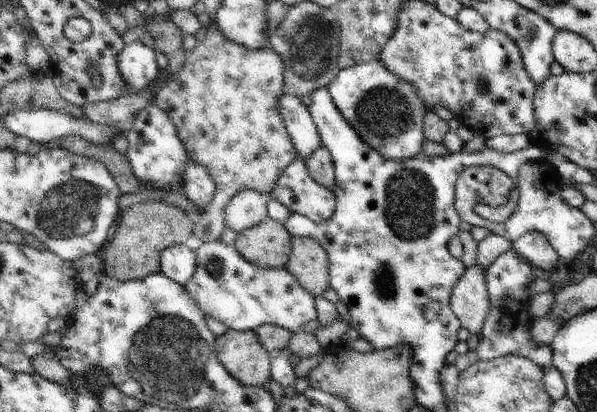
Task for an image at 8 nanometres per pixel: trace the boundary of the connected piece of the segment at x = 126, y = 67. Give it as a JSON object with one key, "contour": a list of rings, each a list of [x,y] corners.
{"contour":[[[140,41],[124,44],[117,57],[117,69],[129,85],[129,94],[148,91],[161,70],[157,66],[157,53],[154,48]]]}

